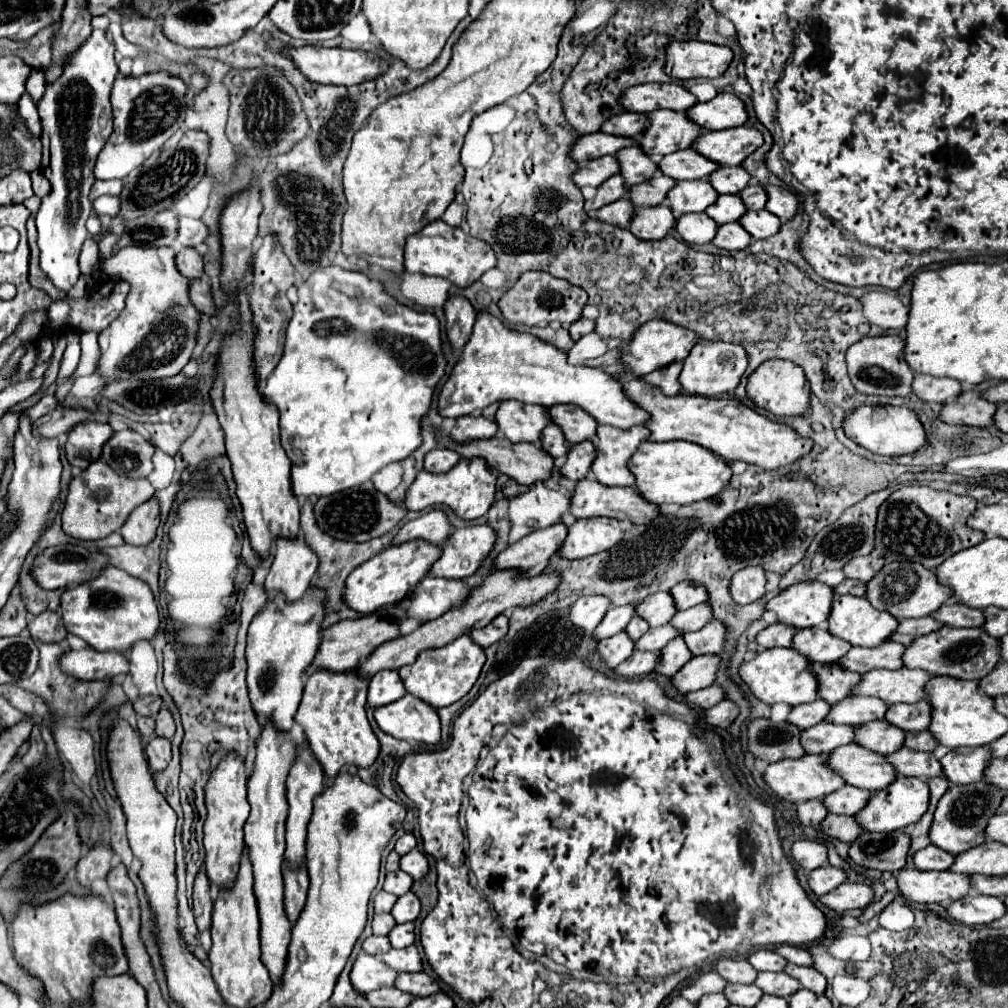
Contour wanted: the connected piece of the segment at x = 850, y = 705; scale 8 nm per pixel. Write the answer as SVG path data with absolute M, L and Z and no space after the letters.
M855 694L835 704L831 712L827 714L827 720L837 722L837 724L861 726L871 720L881 720L885 712L887 712L887 704L883 700Z

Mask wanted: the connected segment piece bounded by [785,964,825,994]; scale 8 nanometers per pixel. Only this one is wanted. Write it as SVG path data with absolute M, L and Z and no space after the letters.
M787 964L785 972L793 978L797 978L803 988L807 988L815 994L825 992L825 976L819 974L815 968L803 968L803 966L795 966L795 964Z

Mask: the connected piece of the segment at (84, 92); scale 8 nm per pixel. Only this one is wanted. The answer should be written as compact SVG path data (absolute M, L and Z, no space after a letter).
M93 30L87 42L83 42L83 46L67 58L63 74L55 82L45 84L45 94L37 102L43 126L41 134L45 134L47 140L41 172L51 182L51 192L41 198L41 208L35 218L41 250L39 266L51 284L61 292L69 292L81 276L79 254L83 242L89 238L85 220L91 216L91 202L87 196L95 182L93 166L113 132L109 92L119 74L113 52L115 46L105 40L105 32Z

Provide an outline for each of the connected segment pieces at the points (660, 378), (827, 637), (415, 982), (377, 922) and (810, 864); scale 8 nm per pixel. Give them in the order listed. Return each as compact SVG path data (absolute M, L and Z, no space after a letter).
M673 362L671 366L665 366L661 370L655 370L647 376L643 376L643 380L651 382L653 386L659 386L667 396L675 396L681 392L679 388L679 370L683 370L681 362Z
M803 628L797 630L793 648L807 656L811 662L833 664L843 658L843 654L847 654L851 646L847 646L847 642L843 642L841 638L829 634L827 628Z
M425 972L417 974L399 974L395 980L395 988L409 992L413 996L431 996L439 992L439 982Z
M375 914L373 918L373 934L375 936L387 936L395 926L395 920L391 914Z
M797 840L791 848L791 856L805 870L815 870L815 868L827 864L827 846L817 840Z

